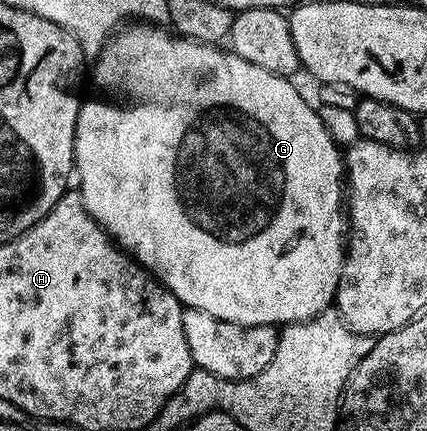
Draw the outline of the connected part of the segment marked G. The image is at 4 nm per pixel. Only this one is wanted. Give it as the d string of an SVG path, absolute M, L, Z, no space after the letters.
M144 21L134 22L124 29L118 30L116 34L106 43L100 55L95 60L97 68L93 71L93 83L109 99L117 99L117 103L112 103L109 99L88 99L86 98L81 105L81 112L77 118L77 128L75 129L75 145L73 146L73 161L75 164L76 178L81 178L79 190L81 200L91 213L91 217L99 224L104 231L109 234L109 238L121 248L122 251L133 256L153 278L158 279L165 290L177 298L186 308L194 307L203 313L211 313L211 317L231 321L235 325L288 325L291 323L305 323L308 319L318 318L324 311L330 310L334 306L337 298L337 286L341 280L341 270L345 264L345 248L347 243L347 187L345 174L345 161L342 148L327 133L323 125L318 108L312 107L295 88L292 87L290 80L283 75L267 73L267 69L259 69L259 65L251 65L251 61L243 61L243 57L236 55L232 49L224 49L217 45L207 43L197 43L194 39L184 38L176 33L170 33L160 26L146 23Z

